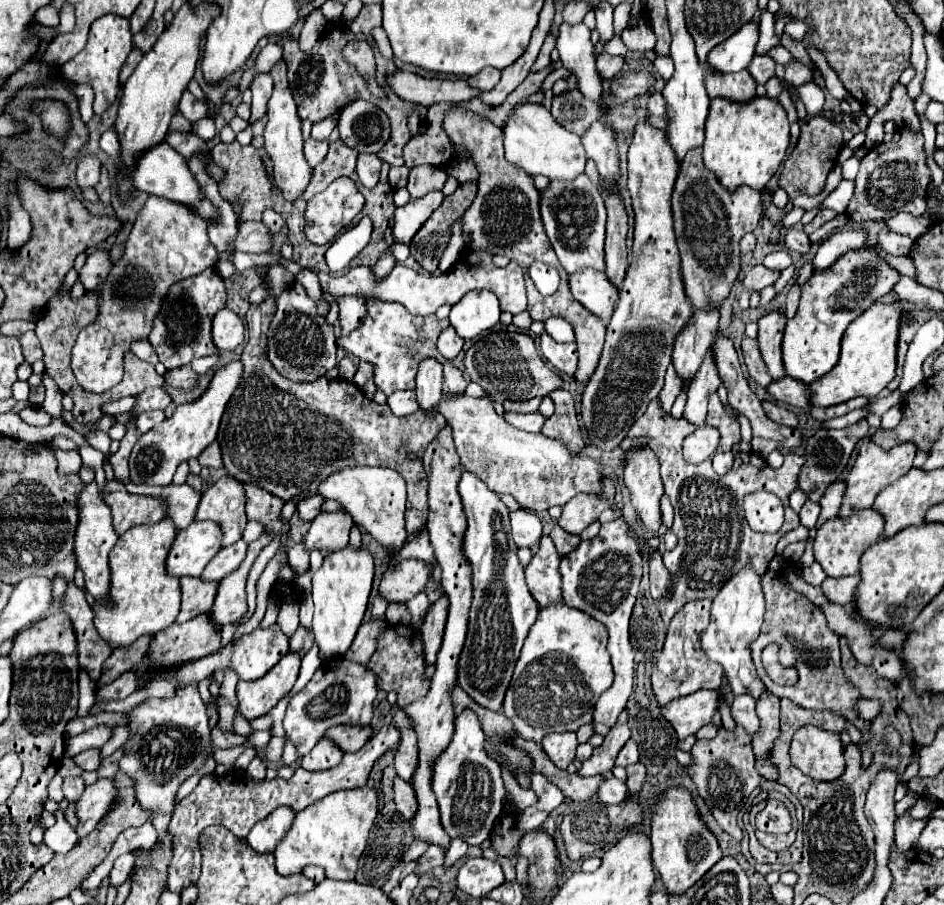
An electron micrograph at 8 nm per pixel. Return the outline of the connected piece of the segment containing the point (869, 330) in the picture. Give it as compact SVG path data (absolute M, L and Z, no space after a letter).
M896 300L894 304L874 304L850 324L848 332L842 338L842 354L838 364L826 376L810 384L810 390L814 394L812 406L826 408L852 400L856 396L876 398L888 386L888 382L894 380L904 304L904 300Z

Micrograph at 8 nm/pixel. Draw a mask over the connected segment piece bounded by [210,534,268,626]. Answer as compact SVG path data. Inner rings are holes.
M266 534L260 536L260 540L252 542L248 546L248 554L242 562L242 566L228 574L226 578L220 580L220 586L218 586L218 594L216 594L216 600L214 600L214 606L210 610L212 614L212 620L220 626L224 624L230 624L230 622L236 622L240 620L246 612L248 612L248 604L246 604L246 578L248 578L248 572L250 572L250 566L254 564L256 556L260 554L260 550L266 546L268 538Z

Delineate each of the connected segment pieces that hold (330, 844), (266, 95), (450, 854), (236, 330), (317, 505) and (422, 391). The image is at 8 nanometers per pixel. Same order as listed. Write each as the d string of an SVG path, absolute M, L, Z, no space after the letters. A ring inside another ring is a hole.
M368 786L332 792L330 796L316 800L314 804L310 804L310 808L304 808L296 814L296 820L286 838L276 846L276 870L282 876L290 876L298 874L308 864L316 864L326 870L328 878L354 880L358 858L366 848L368 832L378 812L376 806L378 794Z
M256 74L250 84L252 90L252 116L250 122L256 122L260 116L266 114L266 104L272 96L272 76L270 74Z
M451 839L448 851L446 851L446 858L444 861L444 868L449 868L454 865L463 855L466 854L469 845L461 839Z
M222 308L214 316L212 338L214 338L216 348L222 348L222 350L234 350L238 344L242 344L244 324L242 324L240 316L236 312L232 312L230 308Z
M320 494L300 500L300 502L298 502L298 514L300 514L300 518L306 520L306 522L312 522L312 520L322 512L324 500L326 500L326 498L320 496Z
M426 358L418 364L416 394L422 410L436 410L442 396L442 364L436 358Z

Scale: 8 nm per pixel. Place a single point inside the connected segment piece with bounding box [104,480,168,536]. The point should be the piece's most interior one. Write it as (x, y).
(128, 509)

